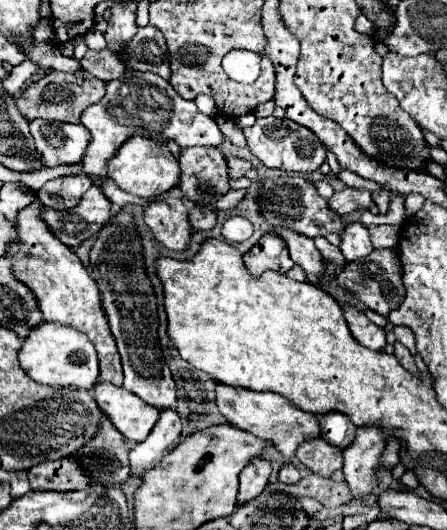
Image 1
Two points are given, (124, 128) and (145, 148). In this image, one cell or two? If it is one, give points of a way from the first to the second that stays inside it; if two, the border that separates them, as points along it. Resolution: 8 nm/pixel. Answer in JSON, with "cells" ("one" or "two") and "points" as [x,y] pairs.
{"cells":"two","points":[[113,156],[127,139],[135,135],[141,135],[141,137],[148,137],[149,139],[159,141],[159,143],[167,144]]}

